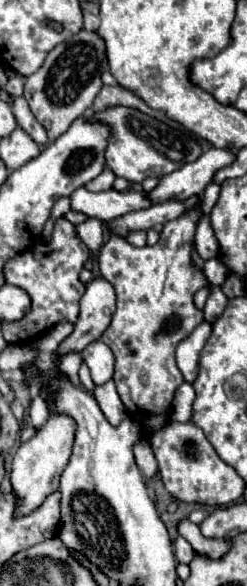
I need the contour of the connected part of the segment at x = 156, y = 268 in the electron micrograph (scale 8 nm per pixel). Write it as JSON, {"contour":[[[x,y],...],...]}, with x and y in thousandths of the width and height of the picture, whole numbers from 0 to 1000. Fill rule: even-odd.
{"contour":[[[814,345],[741,369],[684,375],[628,420],[547,423],[514,410],[449,403],[401,433],[409,468],[474,498],[457,549],[417,567],[409,580],[457,597],[457,648],[514,706],[587,734],[595,744],[684,720],[700,672],[741,655],[741,638],[709,621],[709,594],[822,549],[822,529],[789,522],[781,505],[846,481],[822,461],[789,457],[773,447],[806,369]],[[571,635],[595,638],[595,655],[571,655]]]}

